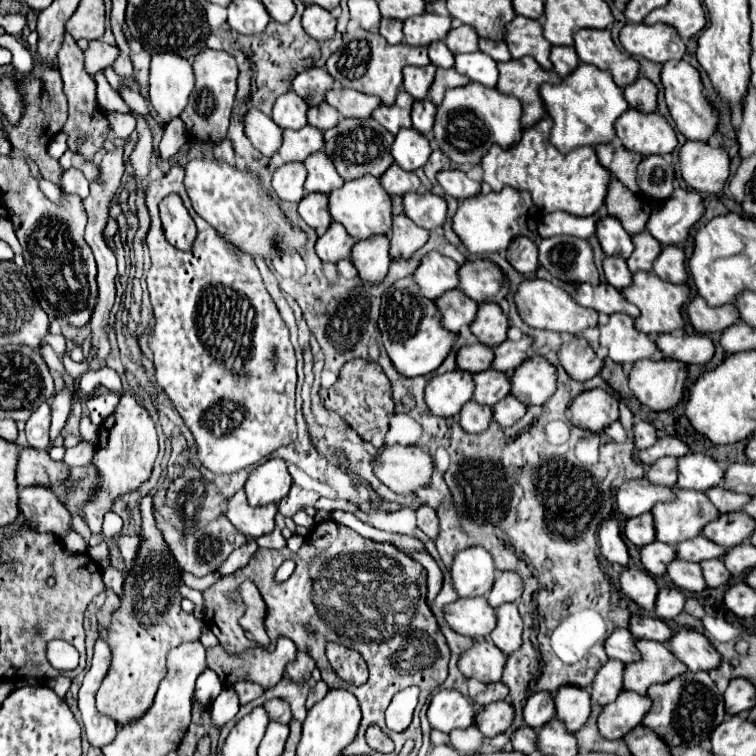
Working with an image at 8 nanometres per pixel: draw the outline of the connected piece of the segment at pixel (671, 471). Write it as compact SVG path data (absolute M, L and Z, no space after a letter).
M660 458L656 460L648 472L646 478L652 484L660 484L660 486L674 486L676 484L676 458Z

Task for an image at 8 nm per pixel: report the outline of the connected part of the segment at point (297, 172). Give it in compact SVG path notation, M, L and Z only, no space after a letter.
M292 162L292 164L280 166L274 172L272 188L280 200L300 202L304 198L304 180L306 180L304 164Z

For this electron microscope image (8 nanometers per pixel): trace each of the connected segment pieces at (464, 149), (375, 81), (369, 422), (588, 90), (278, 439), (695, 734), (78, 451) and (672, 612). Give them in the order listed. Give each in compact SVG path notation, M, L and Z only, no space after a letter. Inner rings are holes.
M470 82L462 88L452 88L446 92L442 104L438 106L436 124L434 124L434 140L442 154L446 154L456 164L480 164L492 144L502 148L512 148L520 136L520 102L514 96L504 96L496 88L480 86L478 82Z
M356 28L354 32L348 32L344 36L344 44L328 58L326 70L344 88L360 90L364 94L374 94L382 100L382 104L392 106L402 86L402 68L404 66L426 66L428 62L430 60L428 60L426 48L412 48L408 44L392 46L380 34L372 34L362 28Z
M354 358L346 362L344 368L340 370L338 382L332 388L322 388L320 398L324 408L338 412L362 440L374 444L376 448L384 446L388 420L394 414L394 402L392 402L390 380L376 362L362 358Z
M580 64L576 72L562 78L558 84L544 84L540 96L546 104L546 112L552 116L554 126L550 132L550 142L560 152L570 152L578 146L598 146L614 140L614 122L628 110L622 90L614 84L612 74L604 72L592 64Z
M174 166L164 178L152 182L148 186L148 196L146 196L146 206L150 210L150 216L152 216L152 226L150 226L150 232L146 236L146 242L148 242L148 250L150 250L150 258L152 258L152 266L148 270L148 276L146 276L146 284L148 284L148 292L150 292L150 302L152 302L152 310L154 310L154 318L156 318L156 324L154 324L154 332L150 336L150 348L152 348L152 354L154 354L154 366L156 366L156 380L158 380L158 386L166 392L168 400L172 402L172 406L178 410L178 414L182 416L182 420L189 428L190 432L194 434L194 438L198 440L204 440L206 447L197 447L198 458L208 470L216 472L216 474L230 474L230 472L236 472L240 468L248 468L256 462L260 462L262 458L266 458L270 452L278 450L280 446L288 446L290 442L296 440L296 410L294 410L294 390L296 390L296 382L298 382L298 374L296 374L296 356L294 356L294 348L292 348L292 342L290 342L290 332L288 332L288 326L284 324L272 296L268 294L268 290L264 288L264 282L260 278L260 272L252 260L252 256L248 256L246 252L240 252L234 244L228 244L228 240L224 240L216 228L212 228L206 220L200 220L200 216L192 208L191 200L184 190L184 184L182 184L182 178L184 178L184 168L182 166ZM168 194L180 194L186 208L190 215L198 224L198 238L194 242L194 248L192 252L182 252L182 250L176 250L174 246L168 244L166 236L164 236L164 230L160 226L160 214L158 214L158 204L162 198L166 198ZM234 364L242 364L240 370L236 370ZM212 428L218 428L218 438L214 436Z
M684 672L670 682L654 684L648 688L648 698L652 700L652 708L642 724L656 732L668 746L696 746L708 740L724 720L724 700L708 672Z
M82 440L78 446L66 450L66 454L64 454L64 464L68 464L68 468L86 466L86 464L92 460L94 452L96 452L96 448L94 448L92 444L88 444L88 442Z
M660 588L658 598L656 598L656 606L654 606L654 614L656 618L668 622L674 616L678 616L684 608L684 594L678 588Z

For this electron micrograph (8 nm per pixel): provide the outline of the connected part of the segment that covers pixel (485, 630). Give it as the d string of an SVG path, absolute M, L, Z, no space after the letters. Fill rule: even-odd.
M484 596L458 598L444 608L444 620L454 632L470 638L484 638L496 626L494 608L488 606Z

